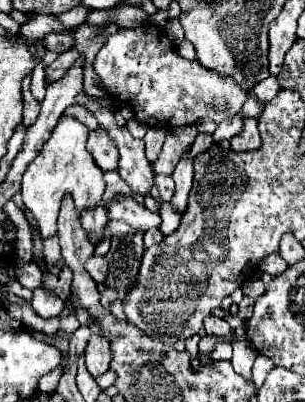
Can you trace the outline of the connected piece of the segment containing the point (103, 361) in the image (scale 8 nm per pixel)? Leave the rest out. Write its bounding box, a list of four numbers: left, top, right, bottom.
[85,338,111,378]

